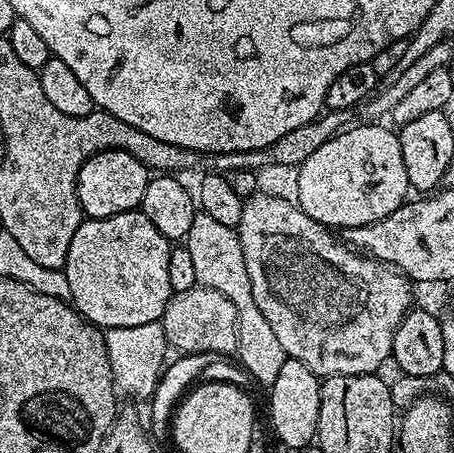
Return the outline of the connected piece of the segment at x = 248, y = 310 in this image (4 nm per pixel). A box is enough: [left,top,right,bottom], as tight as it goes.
[184,211,287,365]

